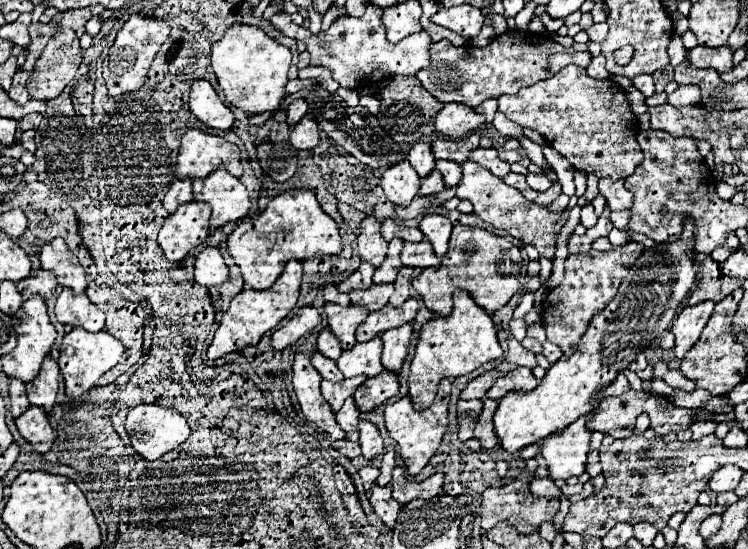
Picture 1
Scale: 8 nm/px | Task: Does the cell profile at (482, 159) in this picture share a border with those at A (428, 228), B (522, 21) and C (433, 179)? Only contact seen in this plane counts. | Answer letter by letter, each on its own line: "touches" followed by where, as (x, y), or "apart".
A: apart
B: apart
C: apart

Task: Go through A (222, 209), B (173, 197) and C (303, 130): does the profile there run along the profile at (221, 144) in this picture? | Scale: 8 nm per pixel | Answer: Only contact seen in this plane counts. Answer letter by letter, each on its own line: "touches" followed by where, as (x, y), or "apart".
A: touches (215, 170)
B: touches (184, 178)
C: apart

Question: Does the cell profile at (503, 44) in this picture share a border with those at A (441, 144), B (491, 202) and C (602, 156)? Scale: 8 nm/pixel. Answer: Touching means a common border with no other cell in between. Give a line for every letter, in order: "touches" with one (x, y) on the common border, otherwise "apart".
A: apart
B: apart
C: touches (543, 79)

